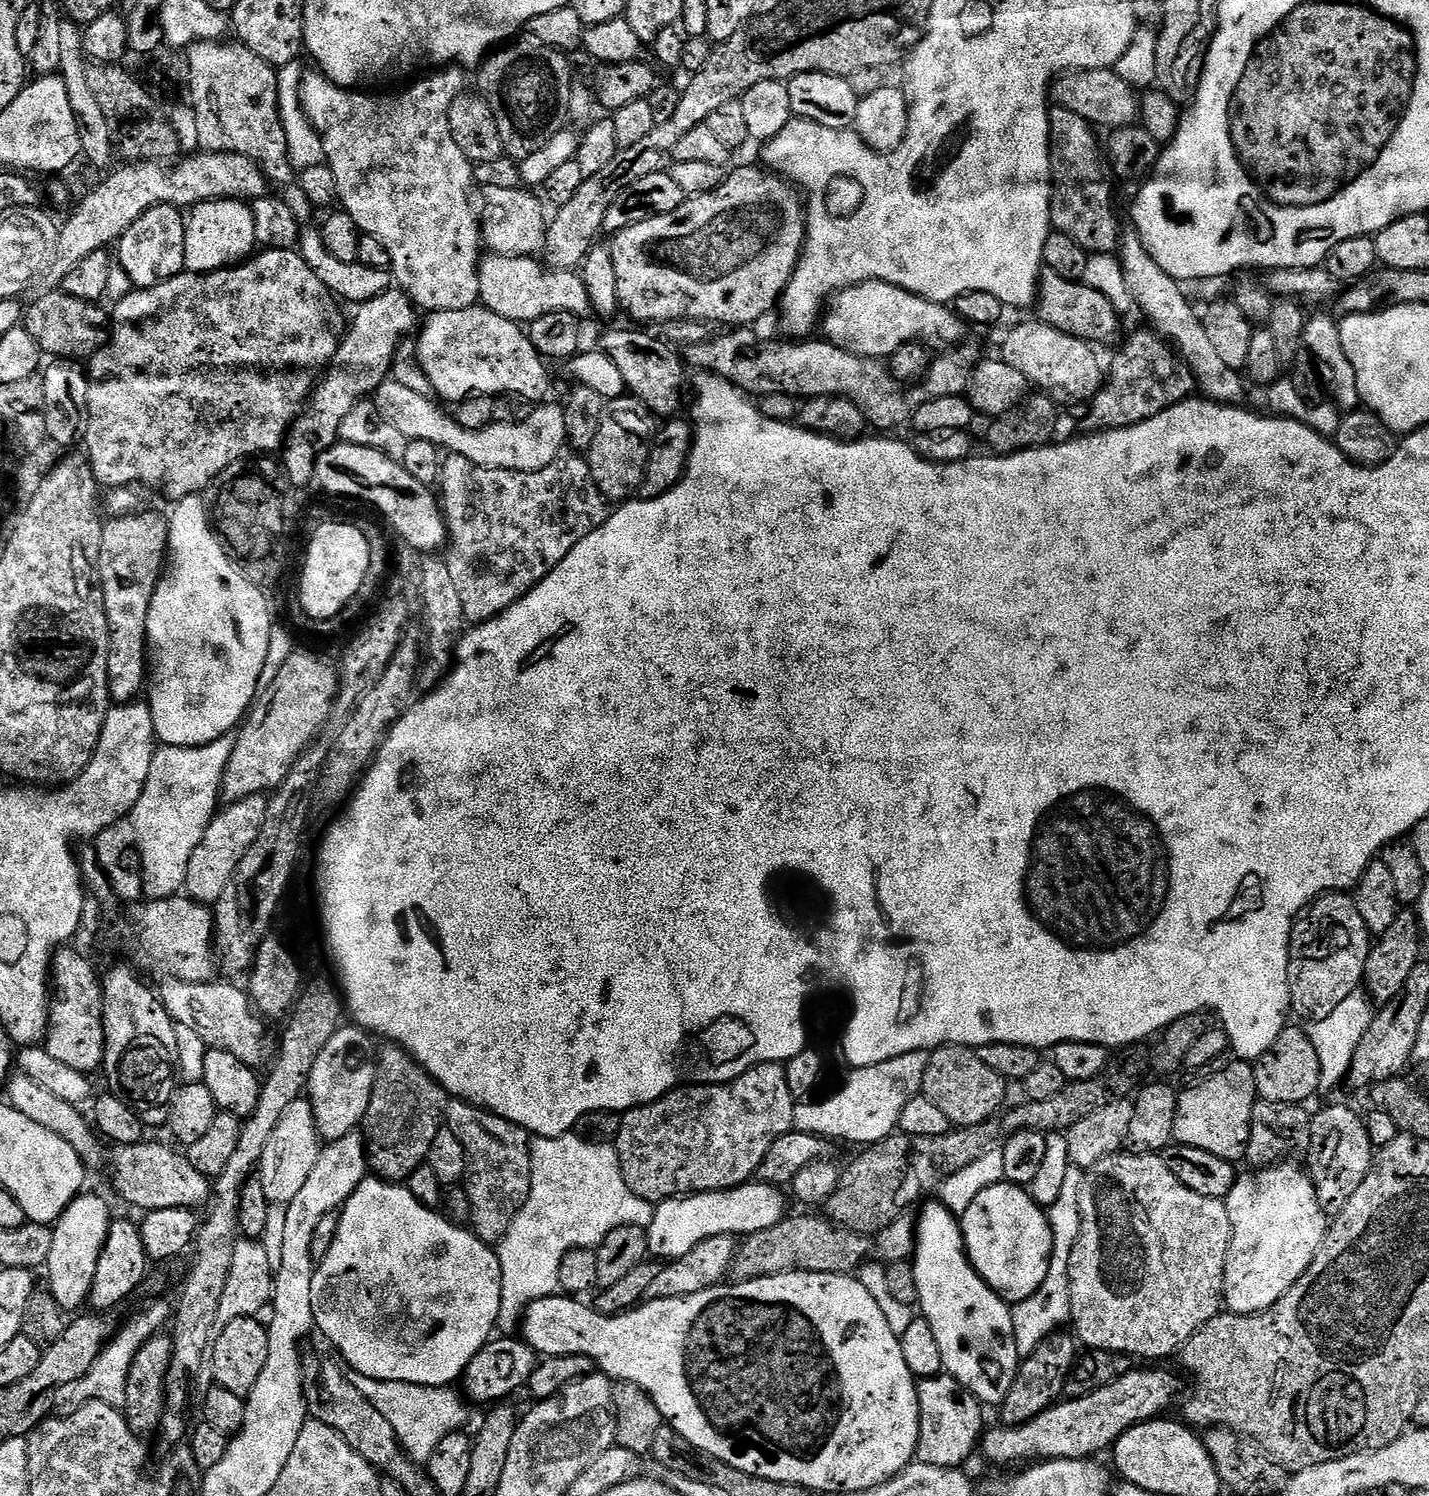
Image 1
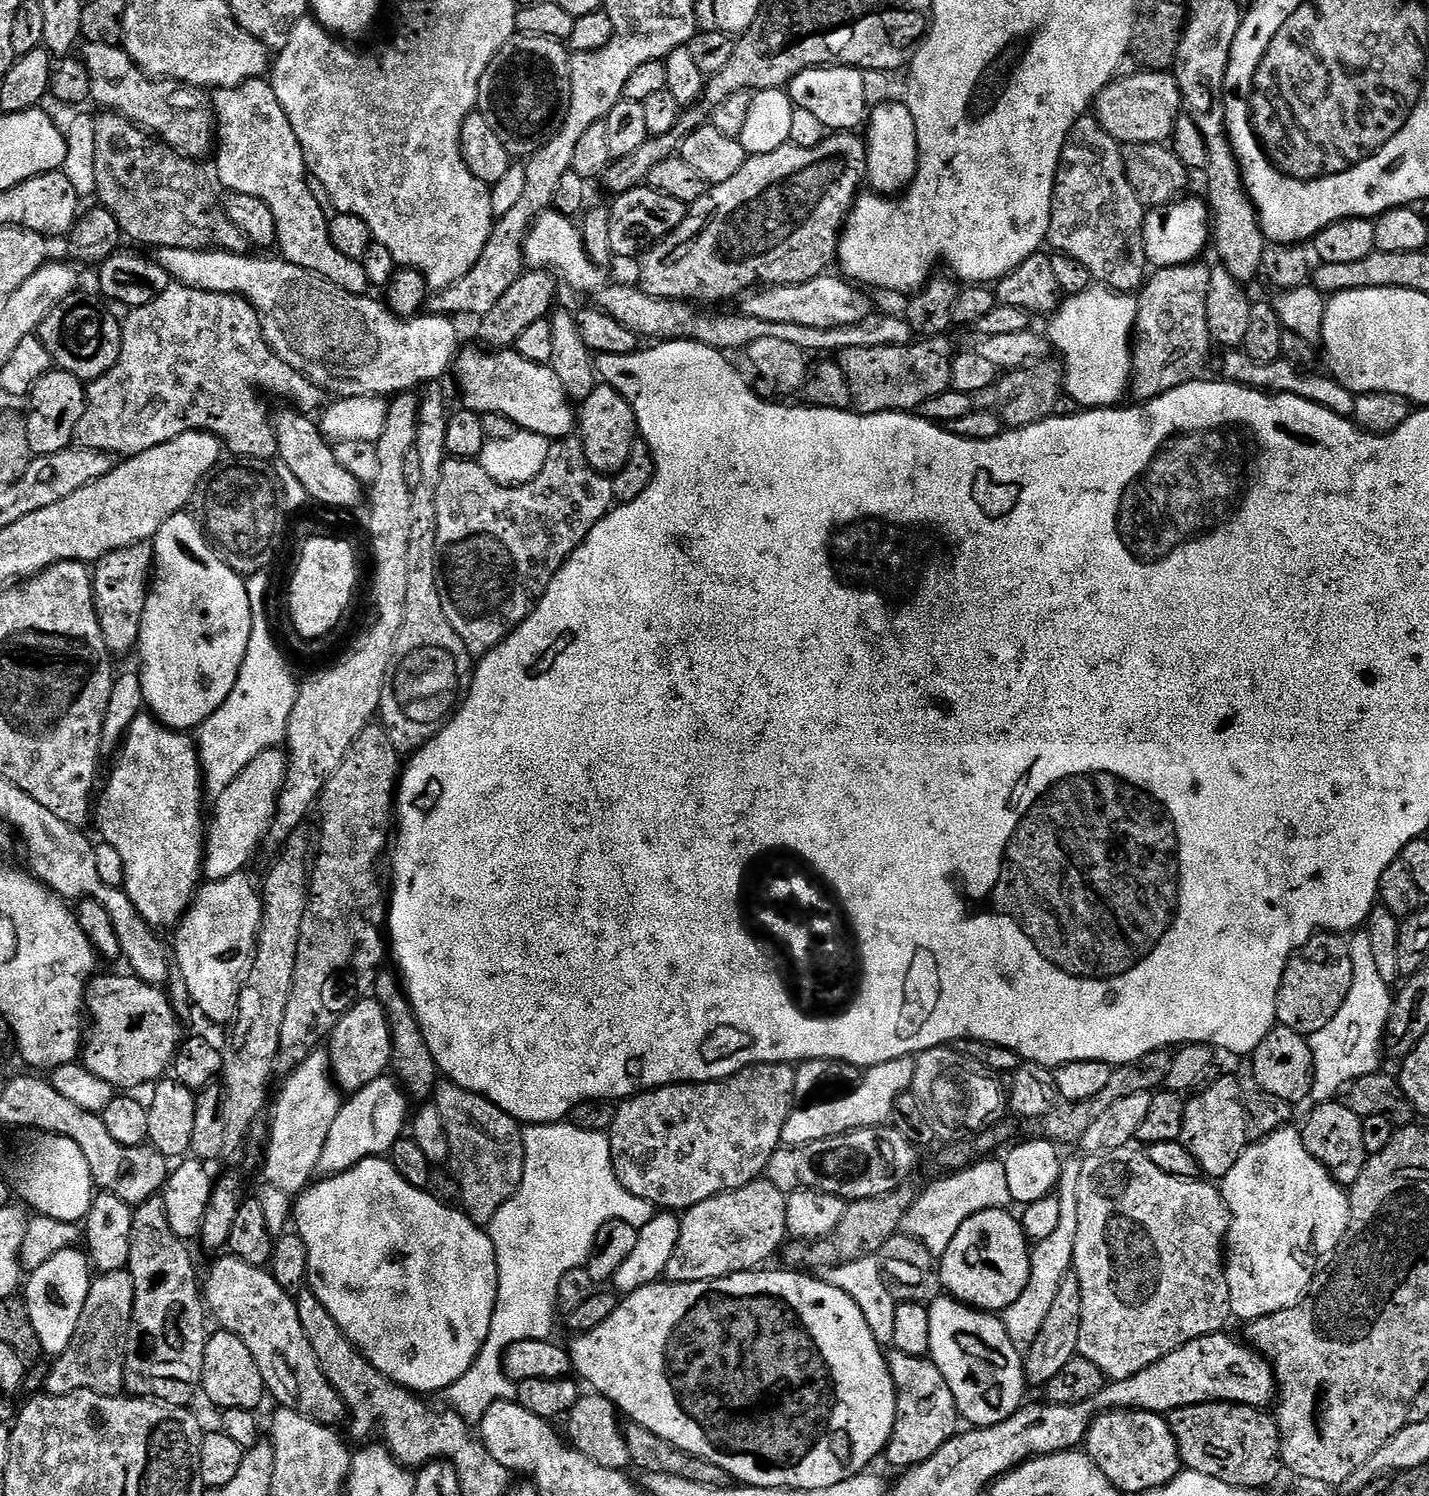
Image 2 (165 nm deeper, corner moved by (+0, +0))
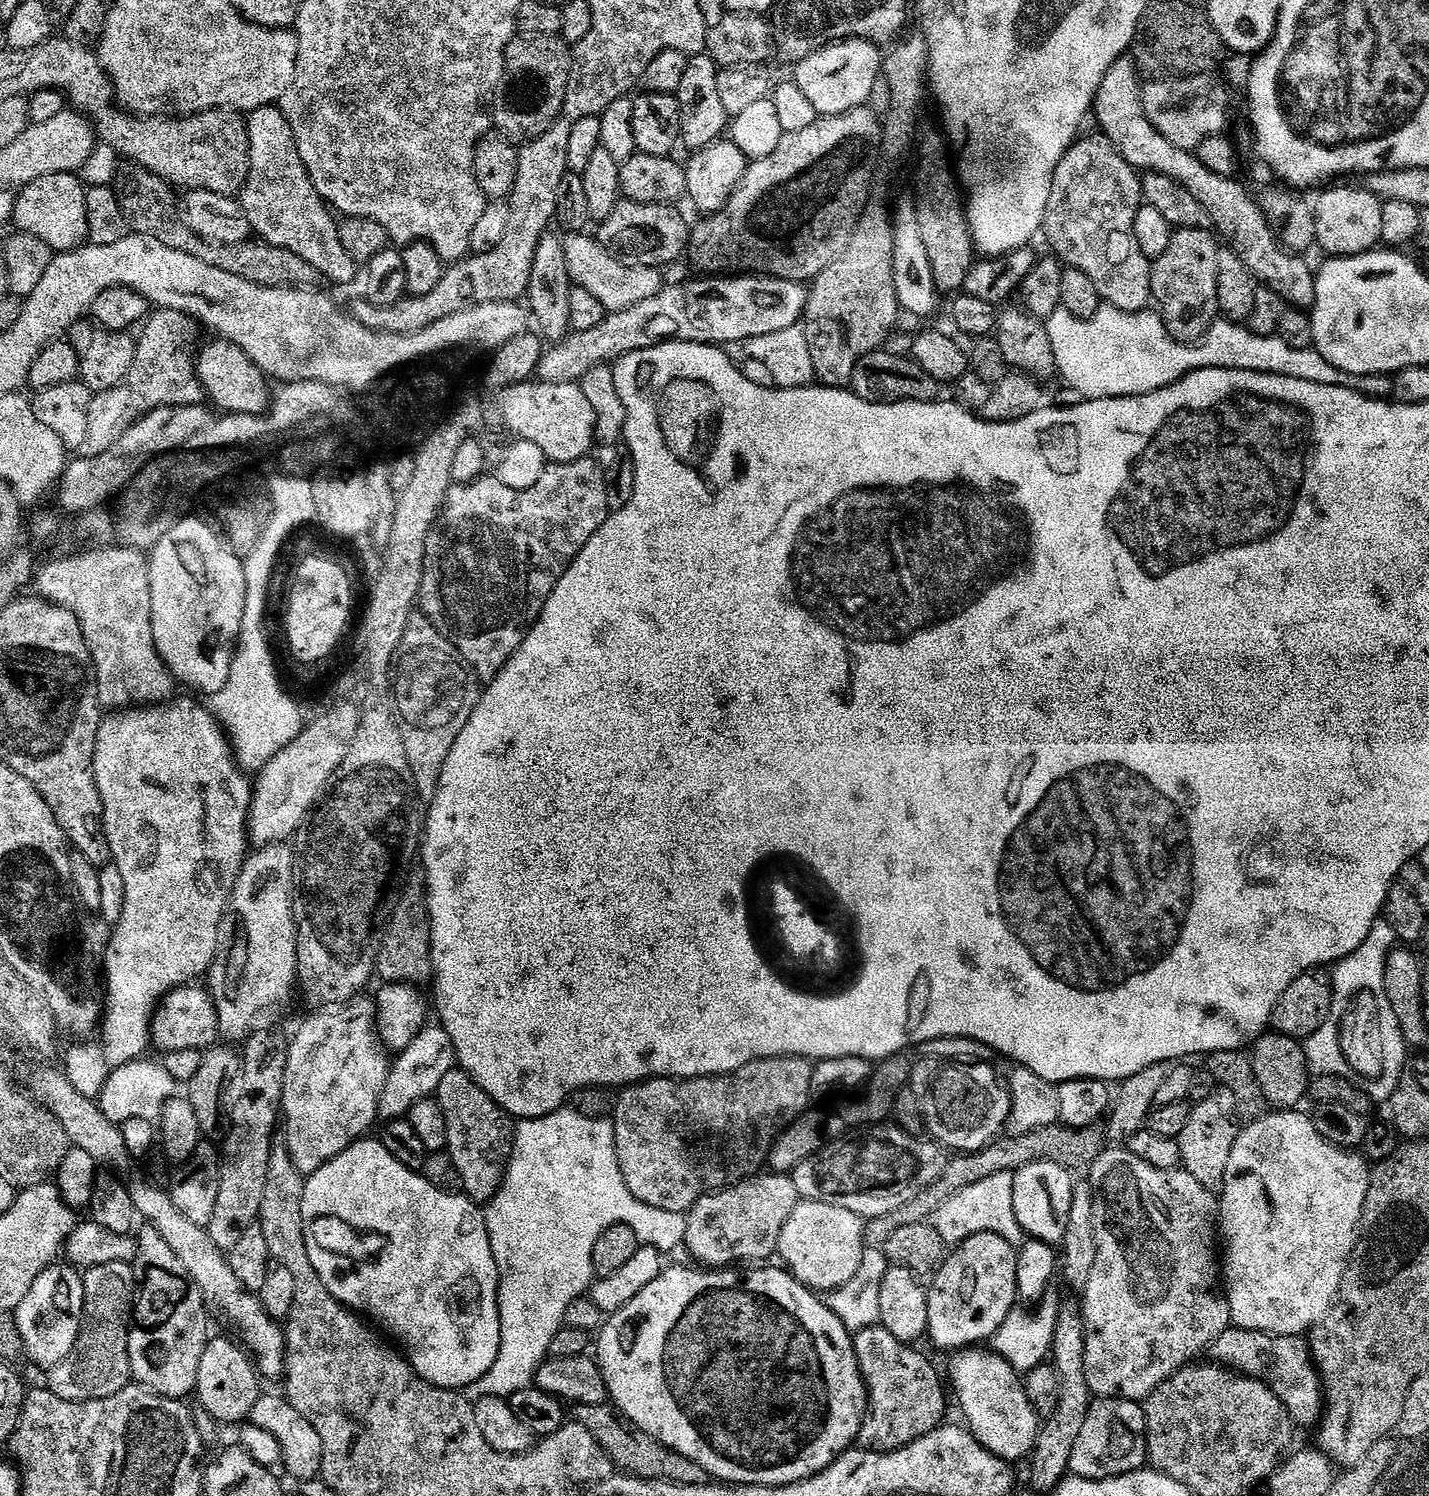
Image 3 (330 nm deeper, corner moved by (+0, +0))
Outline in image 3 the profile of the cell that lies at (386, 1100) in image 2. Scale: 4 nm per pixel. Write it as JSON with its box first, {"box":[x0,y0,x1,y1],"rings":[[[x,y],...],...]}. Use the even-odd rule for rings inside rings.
{"box":[378,1026,458,1121],"rings":[[[425,1026],[414,1038],[414,1042],[410,1042],[410,1046],[406,1046],[406,1050],[399,1053],[395,1059],[391,1061],[388,1069],[386,1084],[382,1086],[378,1111],[381,1121],[407,1117],[410,1106],[435,1094],[438,1082],[442,1082],[448,1071],[458,1064],[450,1034],[446,1034],[446,1030],[439,1026]]]}

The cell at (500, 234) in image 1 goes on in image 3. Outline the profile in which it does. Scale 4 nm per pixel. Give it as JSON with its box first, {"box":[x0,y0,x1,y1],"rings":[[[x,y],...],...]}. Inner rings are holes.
{"box":[564,234,666,312],"rings":[[[588,234],[569,235],[564,240],[564,249],[566,250],[566,266],[570,266],[570,278],[573,285],[594,294],[594,298],[598,298],[598,302],[602,302],[602,306],[608,312],[626,310],[638,302],[646,302],[646,298],[654,298],[654,294],[658,294],[661,288],[665,287],[666,280],[663,276],[665,273],[661,269],[647,268],[646,266],[627,268],[622,262],[618,262],[618,258],[614,258],[600,245],[599,239],[592,237],[591,240]]]}

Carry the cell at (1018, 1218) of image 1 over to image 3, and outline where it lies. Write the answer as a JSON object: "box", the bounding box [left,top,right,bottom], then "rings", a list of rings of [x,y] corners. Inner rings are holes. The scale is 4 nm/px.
{"box":[927,1232,1017,1350],"rings":[[[983,1232],[963,1240],[953,1252],[956,1253],[953,1256],[951,1253],[945,1259],[940,1271],[936,1273],[928,1288],[930,1322],[928,1323],[927,1339],[933,1340],[940,1348],[967,1350],[991,1341],[992,1335],[998,1330],[998,1326],[1002,1326],[1002,1322],[1006,1322],[1006,1314],[1010,1314],[1013,1308],[1017,1307],[1017,1249],[1010,1242],[1006,1242],[1006,1238],[1002,1238],[998,1234]]]}

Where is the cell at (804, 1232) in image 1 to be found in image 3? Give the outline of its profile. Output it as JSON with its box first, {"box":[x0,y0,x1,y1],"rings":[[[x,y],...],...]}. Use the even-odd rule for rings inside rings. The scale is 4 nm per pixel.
{"box":[864,1123,1106,1246],"rings":[[[1061,1123],[1051,1124],[1042,1130],[1030,1130],[1030,1134],[1021,1136],[1004,1134],[985,1148],[978,1149],[977,1152],[953,1155],[945,1166],[944,1173],[933,1184],[926,1186],[926,1190],[914,1194],[914,1198],[898,1206],[898,1210],[890,1210],[890,1214],[882,1214],[878,1218],[867,1221],[864,1226],[864,1239],[869,1245],[883,1246],[890,1238],[890,1234],[894,1234],[894,1230],[902,1230],[902,1226],[914,1226],[931,1221],[932,1213],[938,1210],[938,1206],[954,1198],[958,1190],[966,1186],[974,1186],[974,1182],[982,1182],[985,1178],[990,1178],[999,1172],[1014,1174],[1024,1165],[1034,1162],[1054,1162],[1069,1170],[1077,1170],[1076,1168],[1087,1170],[1106,1148],[1105,1133],[1101,1129],[1099,1132],[1098,1129],[1099,1127],[1096,1126],[1068,1128]]]}

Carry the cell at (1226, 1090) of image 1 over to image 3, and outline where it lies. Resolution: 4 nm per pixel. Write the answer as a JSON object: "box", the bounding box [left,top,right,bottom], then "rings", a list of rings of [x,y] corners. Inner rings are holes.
{"box":[1179,1087,1238,1193],"rings":[[[1217,1087],[1215,1091],[1192,1104],[1190,1119],[1186,1121],[1186,1130],[1182,1130],[1179,1141],[1183,1171],[1198,1178],[1206,1190],[1219,1193],[1224,1187],[1226,1166],[1230,1166],[1230,1150],[1238,1135],[1238,1121],[1234,1094],[1222,1087]]]}

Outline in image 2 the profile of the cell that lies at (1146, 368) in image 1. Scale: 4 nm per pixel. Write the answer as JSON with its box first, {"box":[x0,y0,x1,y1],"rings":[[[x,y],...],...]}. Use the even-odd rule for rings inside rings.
{"box":[1132,262,1214,402],"rings":[[[1193,262],[1156,268],[1138,292],[1138,314],[1132,338],[1133,401],[1147,402],[1205,375],[1208,355],[1214,349],[1206,322],[1206,294],[1212,268]]]}

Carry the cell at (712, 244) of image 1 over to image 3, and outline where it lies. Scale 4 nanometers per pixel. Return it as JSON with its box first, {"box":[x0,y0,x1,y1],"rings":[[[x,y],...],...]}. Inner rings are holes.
{"box":[686,106,881,280],"rings":[[[865,106],[846,114],[819,117],[814,126],[806,126],[806,130],[785,132],[774,154],[766,154],[766,158],[749,163],[742,182],[724,209],[705,215],[701,219],[704,221],[691,229],[686,260],[700,274],[747,270],[752,274],[777,276],[779,280],[815,280],[817,274],[846,250],[854,226],[860,221],[860,211],[874,184],[872,172],[874,176],[880,159],[881,123],[881,117]]]}

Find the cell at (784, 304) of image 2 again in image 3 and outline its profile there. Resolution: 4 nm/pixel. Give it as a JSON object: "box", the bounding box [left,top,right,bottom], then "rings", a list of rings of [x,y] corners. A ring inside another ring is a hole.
{"box":[536,274,808,384],"rings":[[[732,274],[727,278],[696,278],[689,284],[676,284],[661,288],[654,298],[638,302],[626,310],[608,312],[598,326],[581,332],[569,331],[565,340],[557,340],[545,351],[536,367],[536,376],[546,384],[575,384],[589,370],[599,364],[611,365],[626,354],[653,348],[674,340],[687,344],[711,344],[713,346],[738,345],[748,339],[761,337],[764,334],[777,333],[799,325],[804,319],[808,288],[794,280],[779,280],[777,276],[767,274]]]}

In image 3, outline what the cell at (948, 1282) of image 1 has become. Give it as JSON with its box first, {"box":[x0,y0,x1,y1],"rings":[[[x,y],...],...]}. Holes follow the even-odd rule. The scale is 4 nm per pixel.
{"box":[952,1346,1041,1462],"rings":[[[973,1346],[961,1351],[952,1360],[952,1384],[960,1391],[960,1408],[964,1411],[967,1427],[986,1450],[1003,1460],[1017,1462],[1031,1457],[1036,1444],[1036,1433],[1041,1421],[1027,1400],[1021,1373],[1014,1371],[995,1352]]]}

